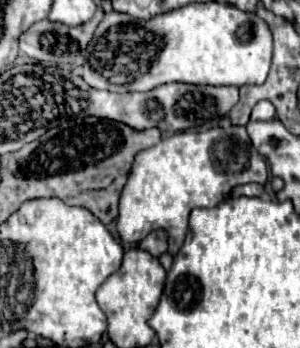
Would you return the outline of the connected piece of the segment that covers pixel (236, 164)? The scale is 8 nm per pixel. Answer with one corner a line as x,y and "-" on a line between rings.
244,126
210,128
206,132
176,132
168,136
166,140
158,142
156,146
146,148
136,154
134,166
130,170
130,178
122,190
122,198
118,204
118,220
116,220
118,236
122,242
138,244
152,230
164,228
170,234
170,254
176,256
186,238
188,214
192,208
214,208
236,186
250,184
250,182
266,184
266,180
268,180
266,160
262,158
262,154
258,154
258,150
254,150

